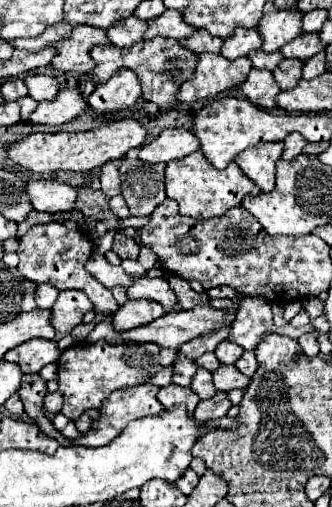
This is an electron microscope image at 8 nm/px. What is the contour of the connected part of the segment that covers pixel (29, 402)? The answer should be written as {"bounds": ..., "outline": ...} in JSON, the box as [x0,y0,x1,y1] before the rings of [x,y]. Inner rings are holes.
{"bounds":[18,375,62,443],"outline":[[[24,375],[18,395],[22,397],[26,413],[36,421],[36,425],[42,429],[42,433],[46,433],[48,437],[54,437],[60,443],[62,441],[60,431],[56,431],[54,423],[42,413],[44,411],[42,397],[46,395],[46,381],[40,375]]]}

